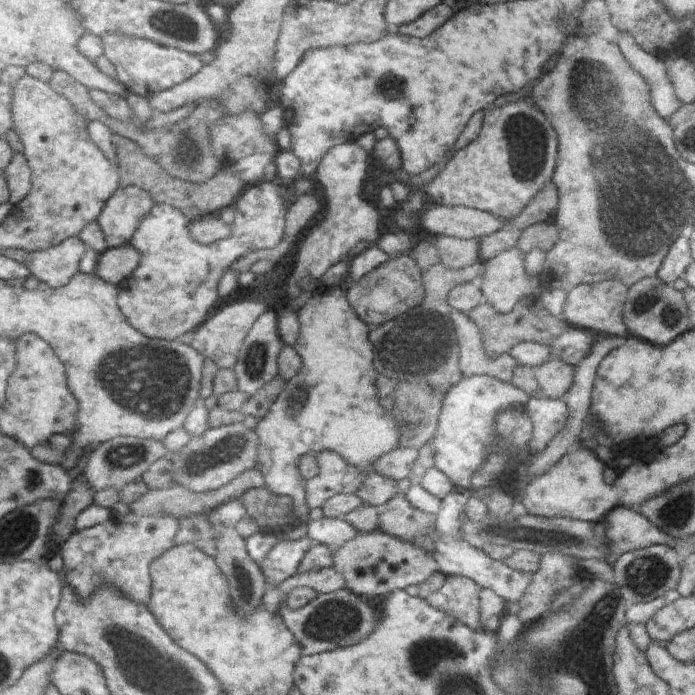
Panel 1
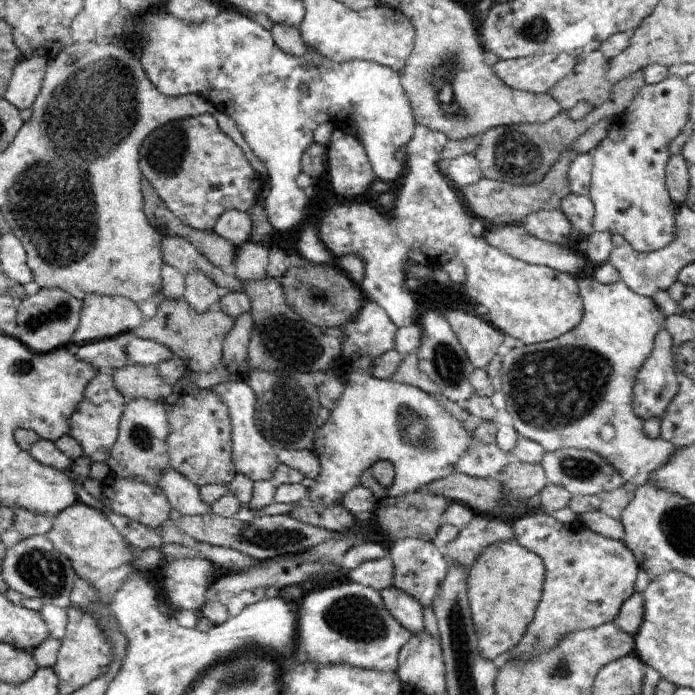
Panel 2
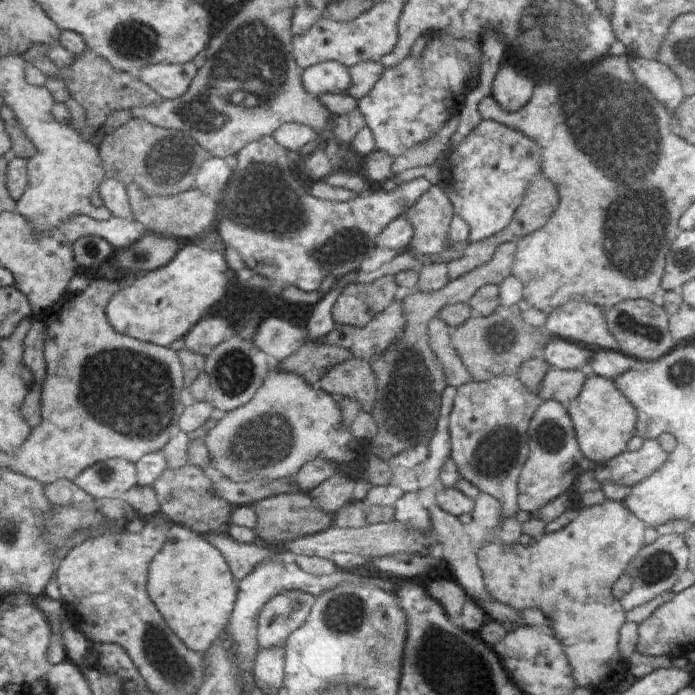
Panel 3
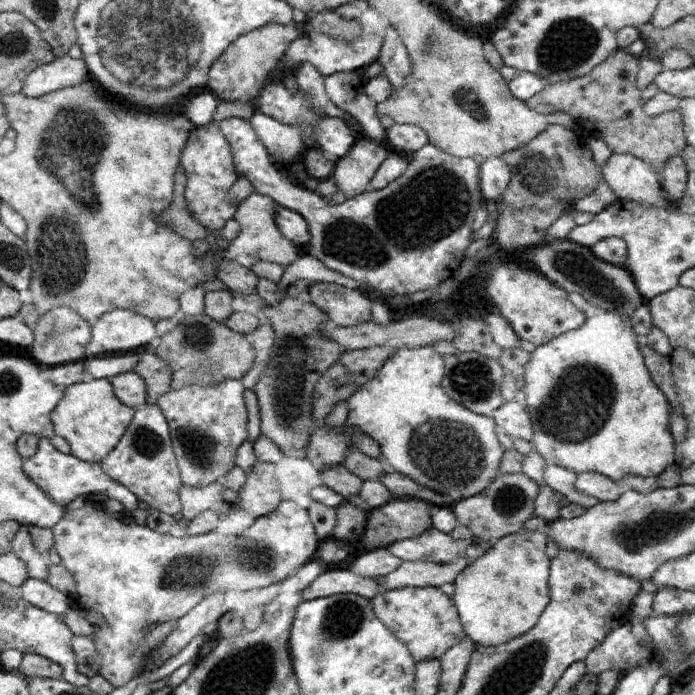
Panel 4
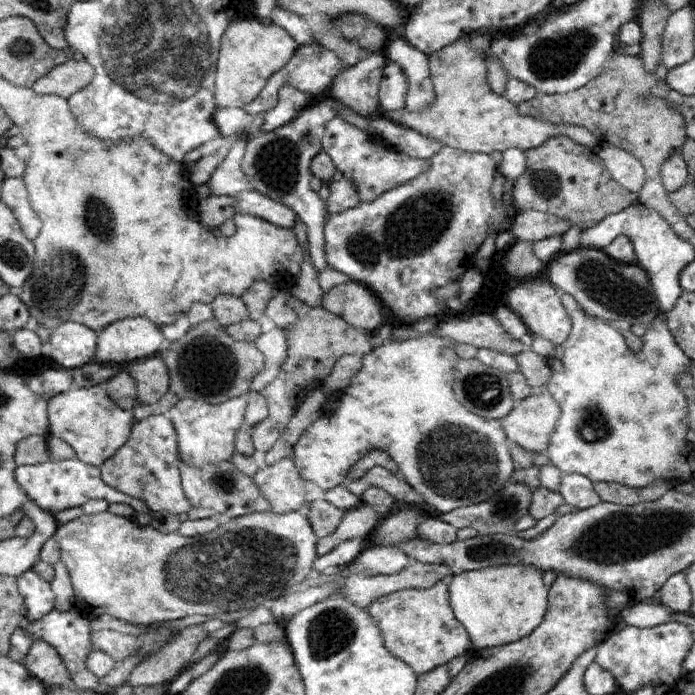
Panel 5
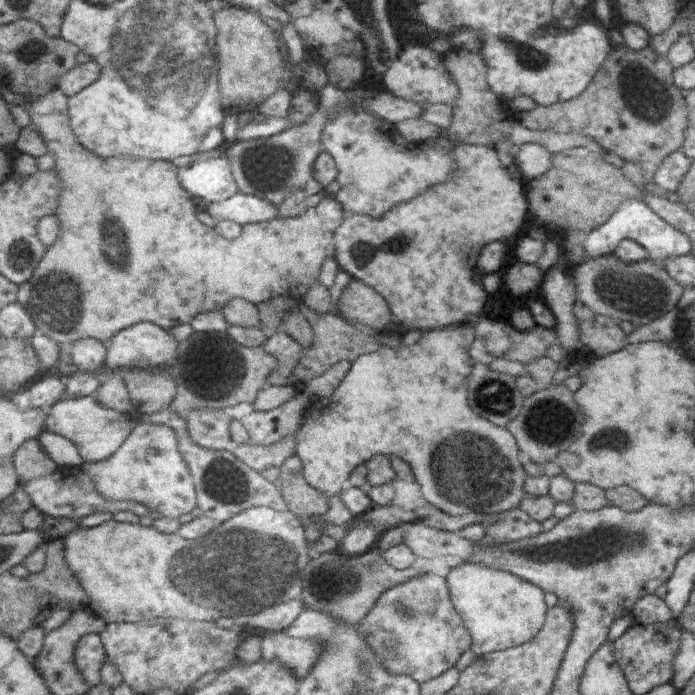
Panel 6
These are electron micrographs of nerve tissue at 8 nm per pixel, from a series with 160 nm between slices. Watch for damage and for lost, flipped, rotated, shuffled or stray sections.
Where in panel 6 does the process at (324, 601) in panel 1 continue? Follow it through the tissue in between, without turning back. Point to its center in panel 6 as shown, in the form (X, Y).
(350, 687)

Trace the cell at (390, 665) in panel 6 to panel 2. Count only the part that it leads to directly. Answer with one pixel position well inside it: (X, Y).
(405, 609)

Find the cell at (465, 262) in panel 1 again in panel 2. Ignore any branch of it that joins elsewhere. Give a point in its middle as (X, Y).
(251, 261)

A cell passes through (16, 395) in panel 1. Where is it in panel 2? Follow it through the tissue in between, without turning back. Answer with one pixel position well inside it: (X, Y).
(656, 385)

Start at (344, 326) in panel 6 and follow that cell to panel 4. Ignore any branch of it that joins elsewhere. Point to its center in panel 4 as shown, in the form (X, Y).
(303, 354)

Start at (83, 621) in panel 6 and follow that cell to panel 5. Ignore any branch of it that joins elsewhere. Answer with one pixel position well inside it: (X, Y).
(43, 661)

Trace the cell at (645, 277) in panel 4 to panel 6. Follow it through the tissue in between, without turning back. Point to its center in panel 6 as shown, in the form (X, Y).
(634, 220)

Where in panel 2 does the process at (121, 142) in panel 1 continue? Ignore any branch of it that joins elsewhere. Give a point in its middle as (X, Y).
(496, 203)

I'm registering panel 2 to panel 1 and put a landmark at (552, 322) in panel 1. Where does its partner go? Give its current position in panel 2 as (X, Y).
(142, 322)

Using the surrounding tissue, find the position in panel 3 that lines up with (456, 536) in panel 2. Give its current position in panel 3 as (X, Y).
(238, 536)

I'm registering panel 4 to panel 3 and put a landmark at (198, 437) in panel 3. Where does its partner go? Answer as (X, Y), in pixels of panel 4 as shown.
(496, 437)

